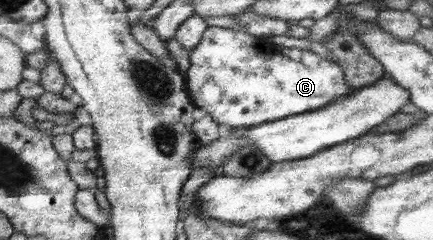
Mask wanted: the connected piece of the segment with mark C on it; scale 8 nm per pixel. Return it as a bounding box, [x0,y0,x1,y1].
[185,26,357,130]

